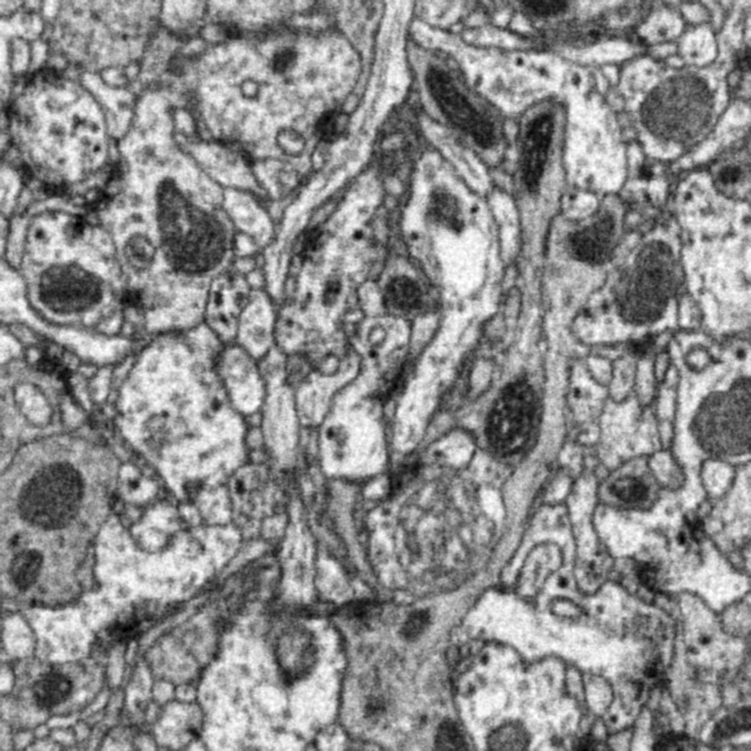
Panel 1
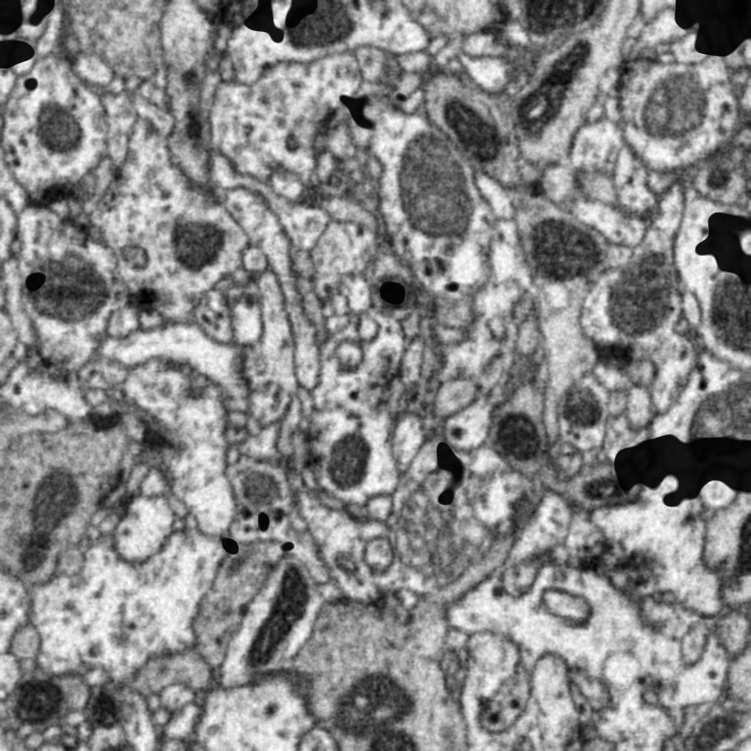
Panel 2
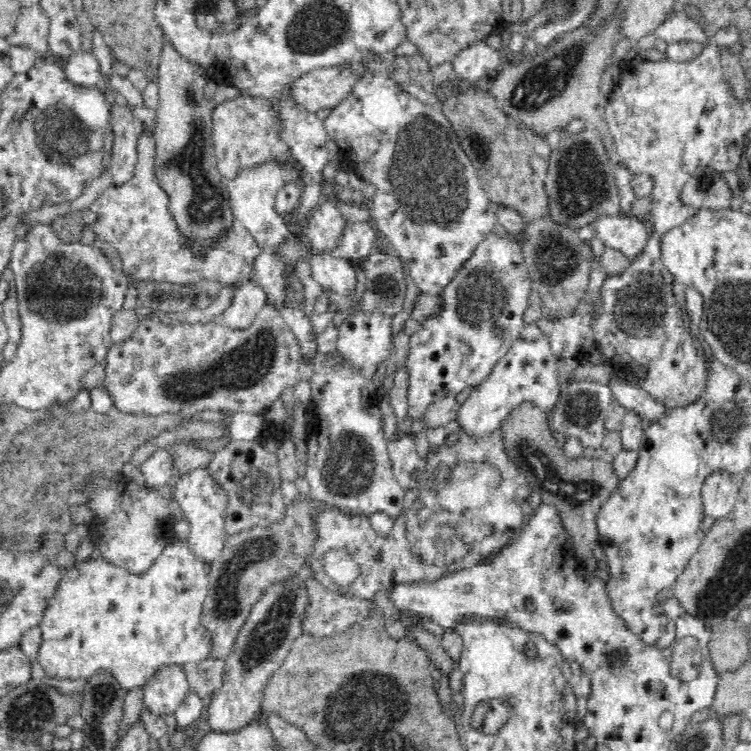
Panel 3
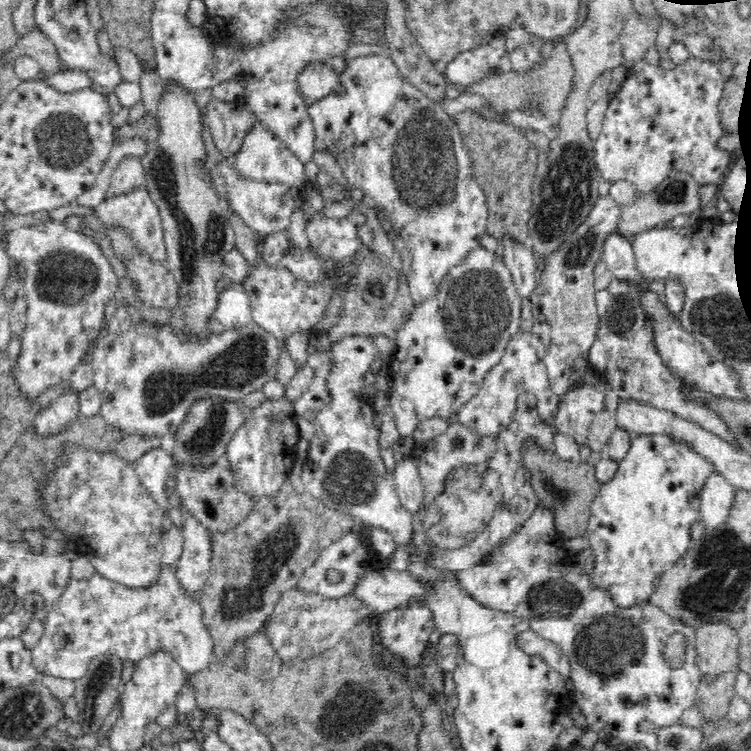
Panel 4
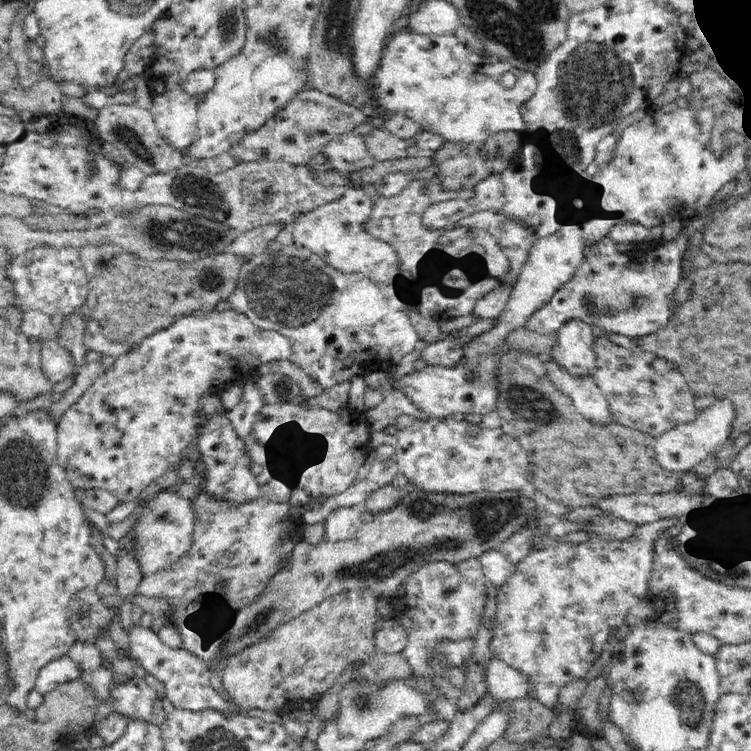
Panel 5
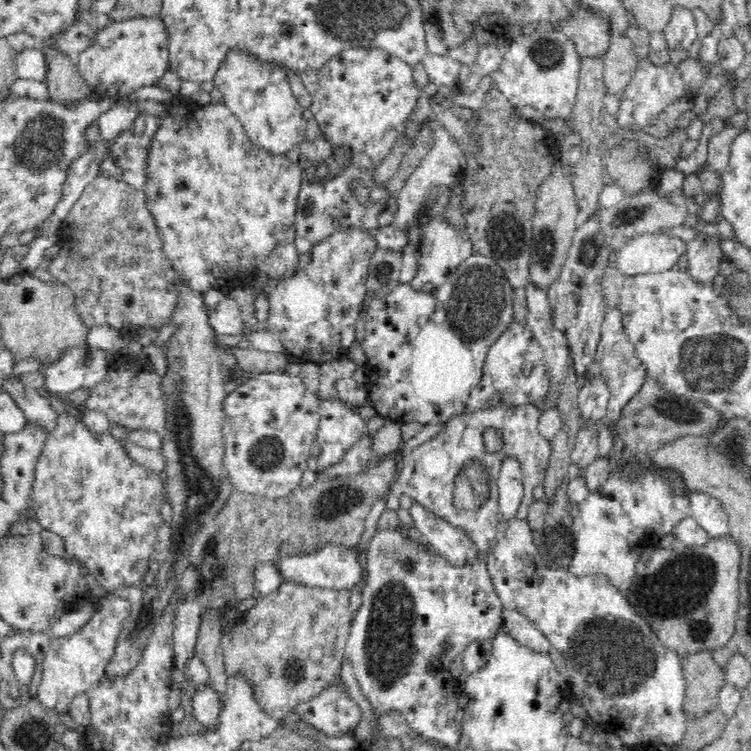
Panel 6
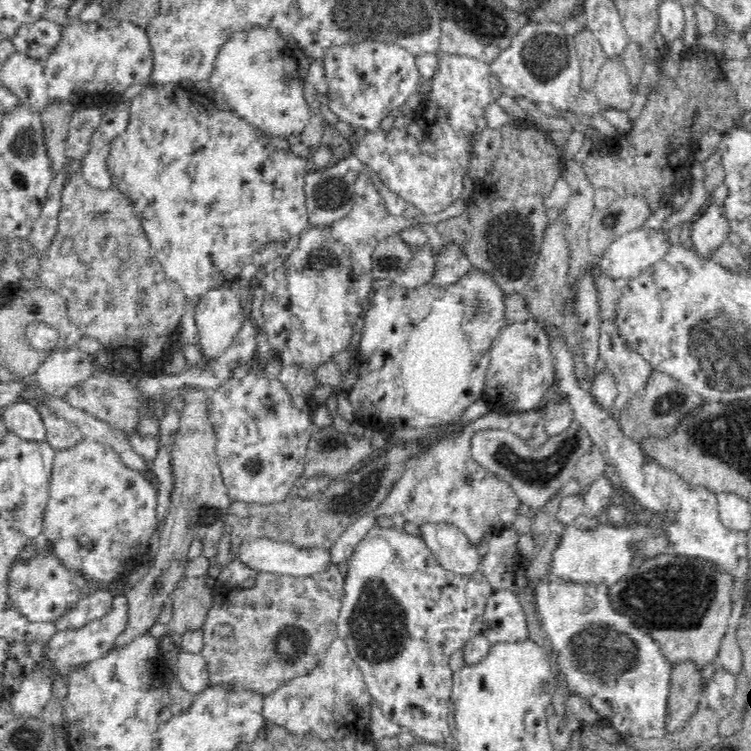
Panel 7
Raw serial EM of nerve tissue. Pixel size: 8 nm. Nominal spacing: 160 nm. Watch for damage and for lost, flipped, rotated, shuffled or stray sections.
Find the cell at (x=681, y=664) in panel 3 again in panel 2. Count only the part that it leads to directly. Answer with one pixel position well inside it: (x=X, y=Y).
(x=693, y=646)

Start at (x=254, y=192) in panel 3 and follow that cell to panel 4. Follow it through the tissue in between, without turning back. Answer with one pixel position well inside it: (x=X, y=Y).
(x=261, y=157)

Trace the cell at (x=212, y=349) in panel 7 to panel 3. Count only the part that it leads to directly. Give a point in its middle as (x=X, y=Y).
(x=249, y=299)

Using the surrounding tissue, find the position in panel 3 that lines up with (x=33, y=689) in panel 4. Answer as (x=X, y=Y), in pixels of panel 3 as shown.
(x=36, y=696)

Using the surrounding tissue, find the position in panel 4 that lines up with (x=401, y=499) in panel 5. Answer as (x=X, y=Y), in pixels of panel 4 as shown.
(x=233, y=376)

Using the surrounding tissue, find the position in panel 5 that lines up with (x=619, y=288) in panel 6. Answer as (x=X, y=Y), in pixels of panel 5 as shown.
(x=227, y=156)

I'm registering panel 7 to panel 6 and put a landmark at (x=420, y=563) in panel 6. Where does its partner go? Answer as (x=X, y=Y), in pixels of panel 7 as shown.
(x=409, y=562)

